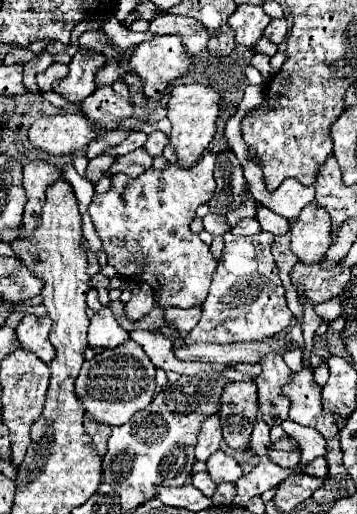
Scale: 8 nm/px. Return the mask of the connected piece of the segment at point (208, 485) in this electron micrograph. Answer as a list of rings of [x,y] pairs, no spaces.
[[[197,472],[197,474],[193,474],[193,486],[195,488],[199,488],[205,496],[213,496],[213,492],[215,492],[215,482],[211,480],[211,476],[207,474],[207,472]]]

